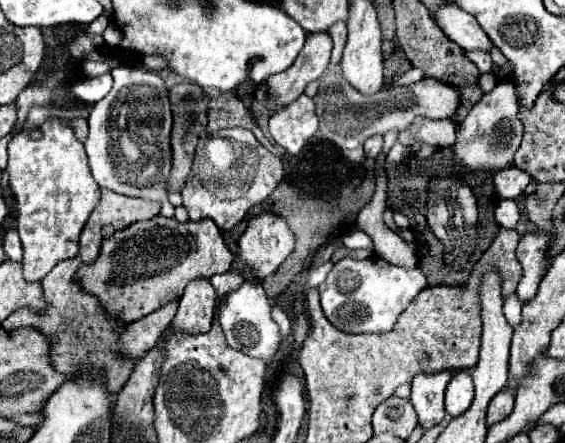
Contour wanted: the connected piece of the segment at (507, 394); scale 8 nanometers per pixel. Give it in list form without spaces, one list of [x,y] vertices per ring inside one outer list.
[[[501,389],[489,403],[489,411],[487,411],[487,425],[493,425],[497,421],[503,421],[505,417],[509,417],[509,413],[513,411],[513,403],[515,403],[515,395],[511,395],[511,391]]]

